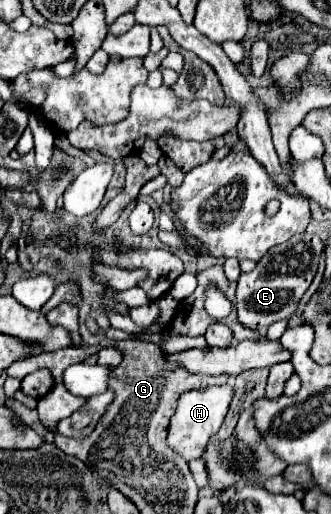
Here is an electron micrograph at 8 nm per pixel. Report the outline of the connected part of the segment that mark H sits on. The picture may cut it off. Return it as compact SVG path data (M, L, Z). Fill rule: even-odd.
M224 385L224 387L206 387L206 389L192 389L180 395L178 399L178 409L170 419L170 427L168 427L168 435L166 435L166 445L182 455L186 461L192 459L200 459L208 441L212 439L212 435L218 433L226 413L228 413L228 405L232 401L232 385Z

